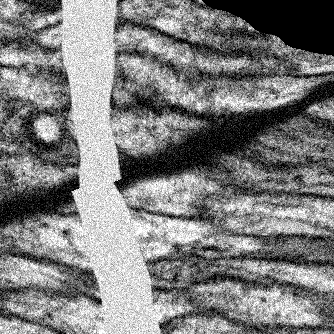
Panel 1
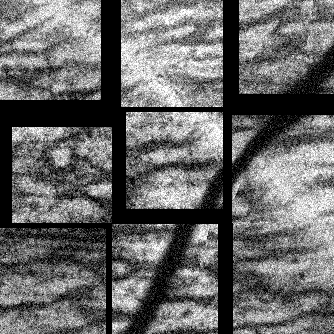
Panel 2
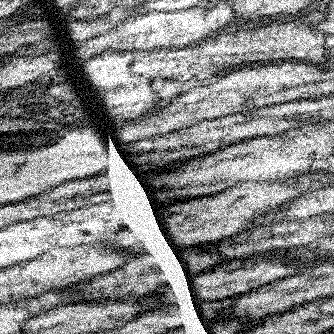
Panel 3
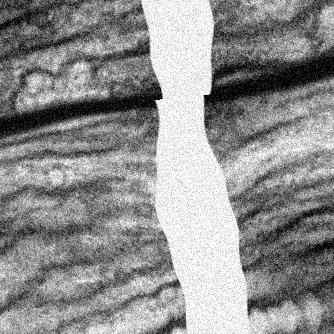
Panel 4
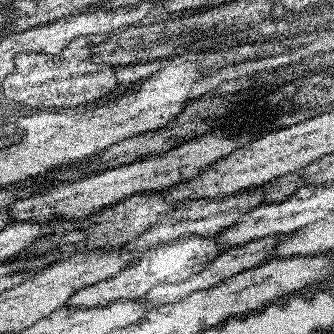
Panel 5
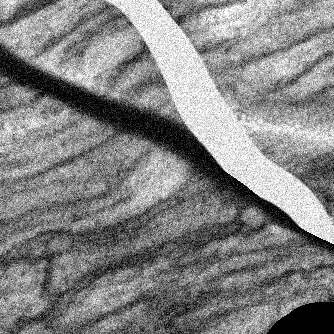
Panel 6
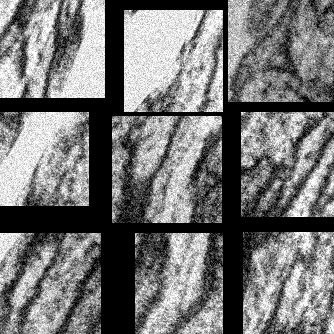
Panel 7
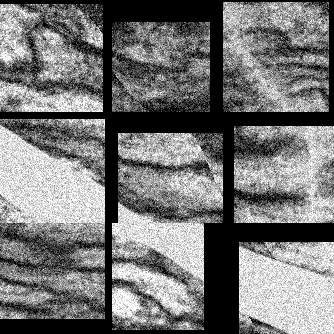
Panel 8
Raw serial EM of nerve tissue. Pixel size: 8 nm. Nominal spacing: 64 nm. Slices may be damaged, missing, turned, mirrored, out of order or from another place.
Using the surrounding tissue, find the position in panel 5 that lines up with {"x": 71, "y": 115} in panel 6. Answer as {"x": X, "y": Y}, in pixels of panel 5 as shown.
{"x": 261, "y": 149}

